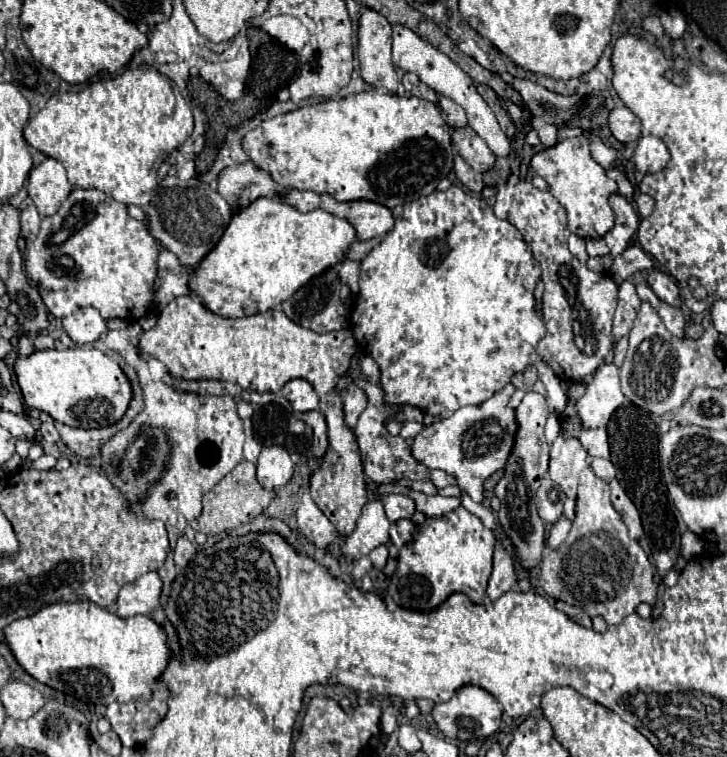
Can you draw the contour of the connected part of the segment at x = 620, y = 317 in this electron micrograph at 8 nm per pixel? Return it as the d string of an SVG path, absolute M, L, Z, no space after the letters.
M625 281L619 287L619 305L613 317L613 343L617 343L623 335L627 335L633 327L633 321L637 317L641 299L635 293L635 285L631 281Z

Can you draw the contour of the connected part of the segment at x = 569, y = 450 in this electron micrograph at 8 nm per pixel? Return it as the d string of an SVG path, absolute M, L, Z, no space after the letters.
M561 435L555 439L551 445L549 477L563 489L567 497L577 497L577 479L587 465L587 451L581 447L579 439L565 441Z

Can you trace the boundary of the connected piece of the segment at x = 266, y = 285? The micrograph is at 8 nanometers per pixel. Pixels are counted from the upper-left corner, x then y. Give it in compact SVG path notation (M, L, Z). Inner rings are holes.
M261 197L243 211L233 215L219 243L193 269L193 275L189 279L189 289L213 313L221 315L225 311L227 317L255 315L283 303L297 291L297 287L305 285L313 275L319 275L321 271L333 267L337 261L345 259L345 251L353 241L355 241L355 231L345 219L337 219L335 215L329 215L323 209L299 213L297 209L281 203L279 199Z

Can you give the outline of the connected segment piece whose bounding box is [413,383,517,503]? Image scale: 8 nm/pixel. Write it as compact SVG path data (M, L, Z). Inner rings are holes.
M509 383L487 401L471 407L461 407L451 417L427 425L423 429L425 437L421 435L415 437L415 447L419 449L421 445L425 445L425 455L413 455L415 459L429 469L443 469L449 475L457 477L461 491L469 493L473 501L481 503L485 477L505 467L515 443L517 419L515 419L515 411L509 407L509 399L513 391L515 387Z

